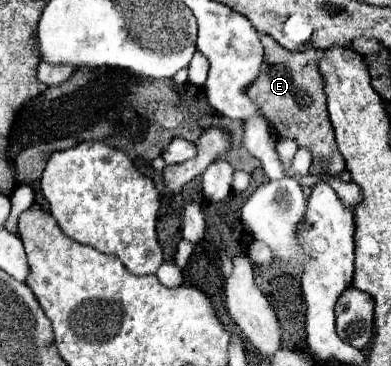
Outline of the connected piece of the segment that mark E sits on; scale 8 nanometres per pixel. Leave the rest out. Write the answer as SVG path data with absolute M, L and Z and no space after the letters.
M261 36L261 42L265 46L265 62L261 66L259 78L247 90L249 96L259 104L261 112L269 118L279 136L293 138L299 146L307 146L313 154L313 160L329 160L329 174L341 174L345 162L337 148L335 132L327 114L323 74L319 70L319 62L325 56L323 50L291 52L269 36Z

